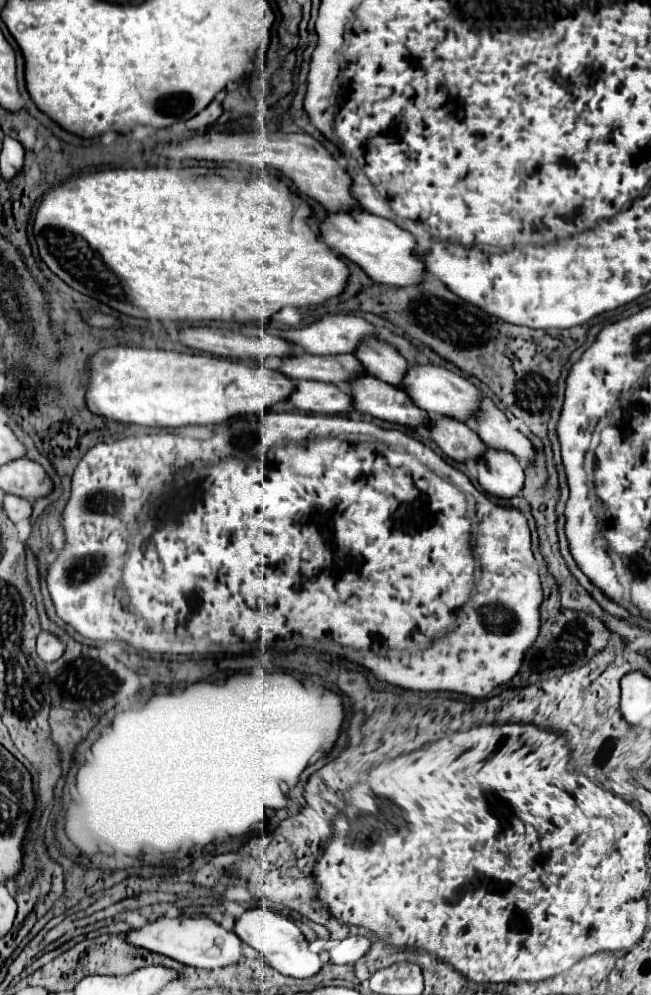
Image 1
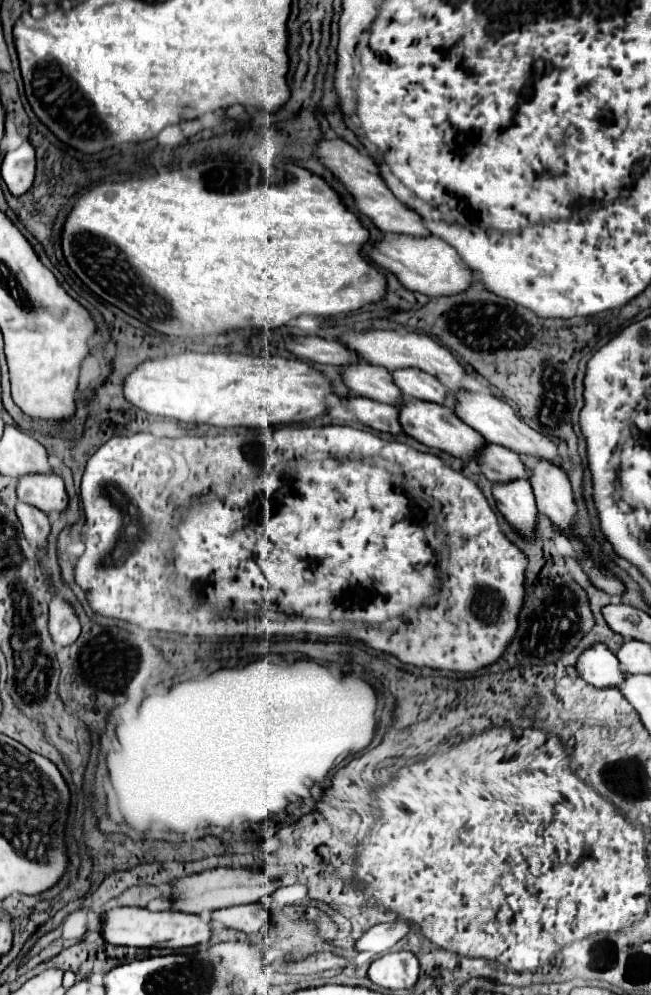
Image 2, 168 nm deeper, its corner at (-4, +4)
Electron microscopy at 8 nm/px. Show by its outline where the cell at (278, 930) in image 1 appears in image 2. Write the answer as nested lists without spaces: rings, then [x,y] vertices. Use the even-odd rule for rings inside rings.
[[[249,903],[249,905],[235,905],[227,909],[213,911],[211,919],[229,927],[237,929],[249,935],[265,935],[267,929],[271,927],[271,913],[261,905],[261,903]]]

